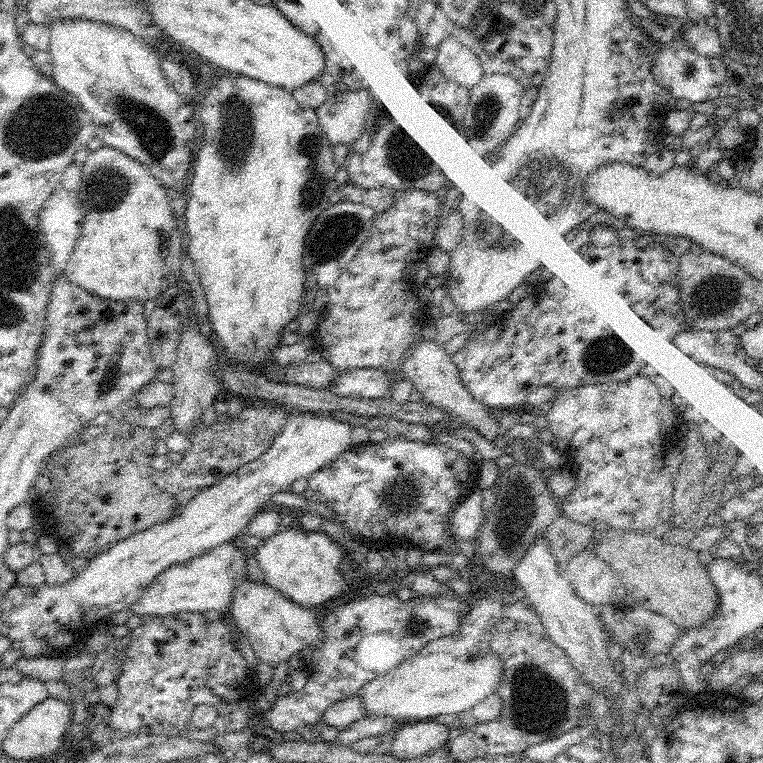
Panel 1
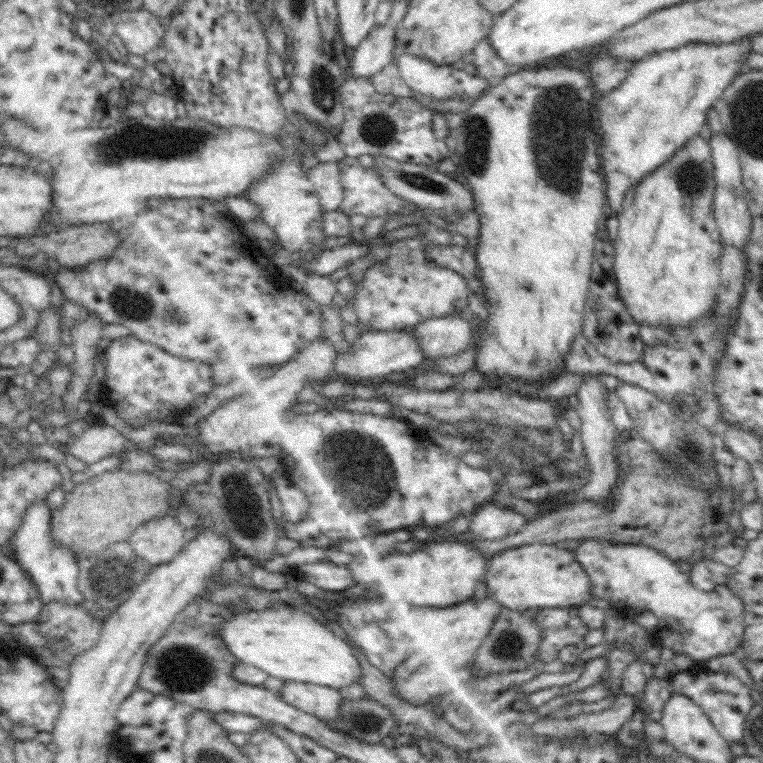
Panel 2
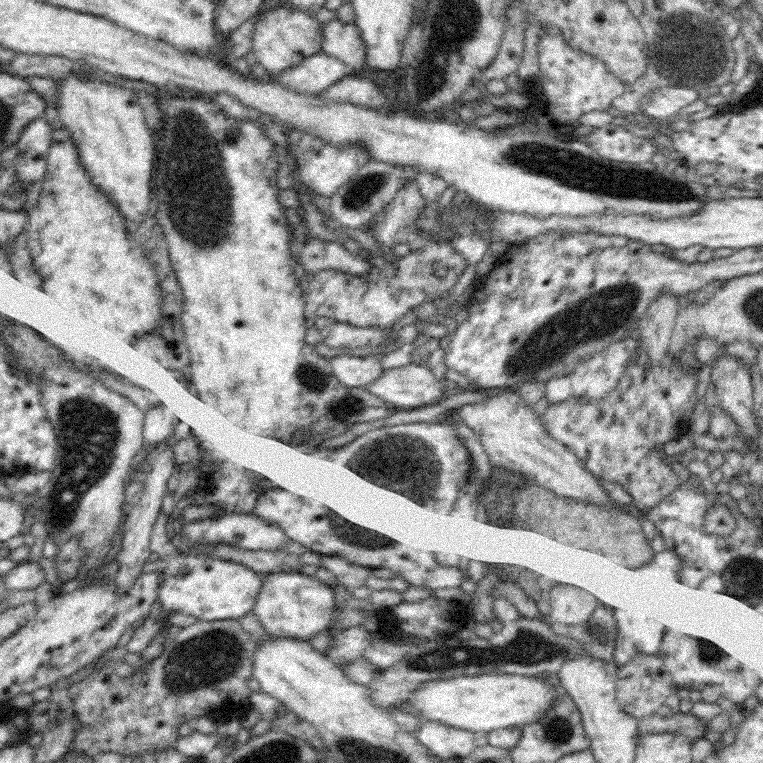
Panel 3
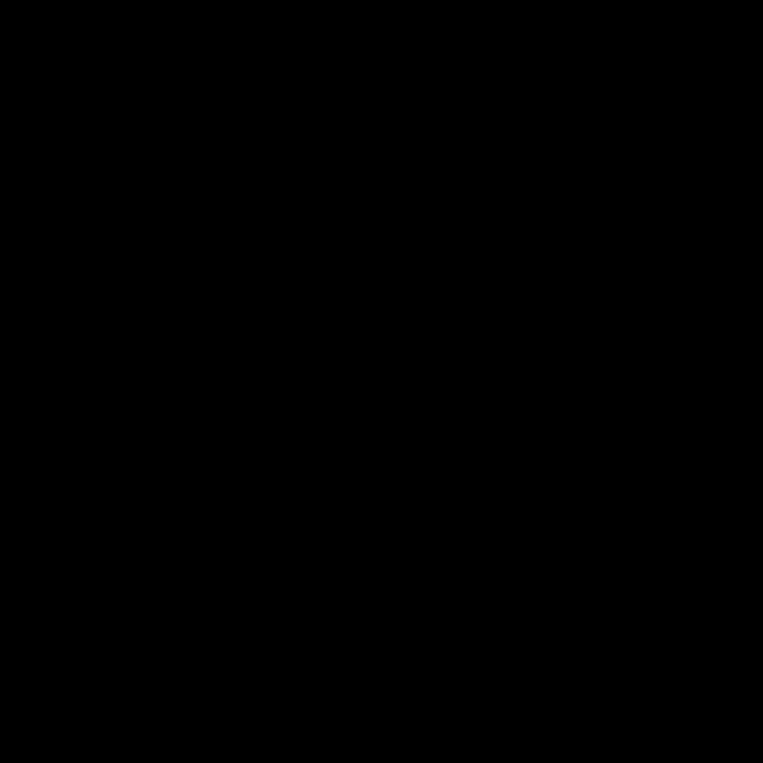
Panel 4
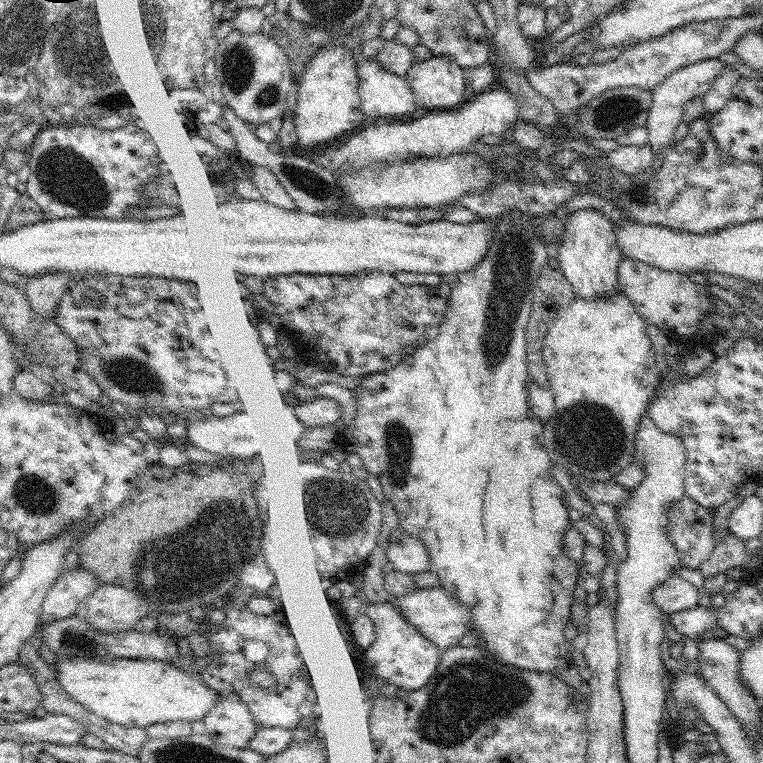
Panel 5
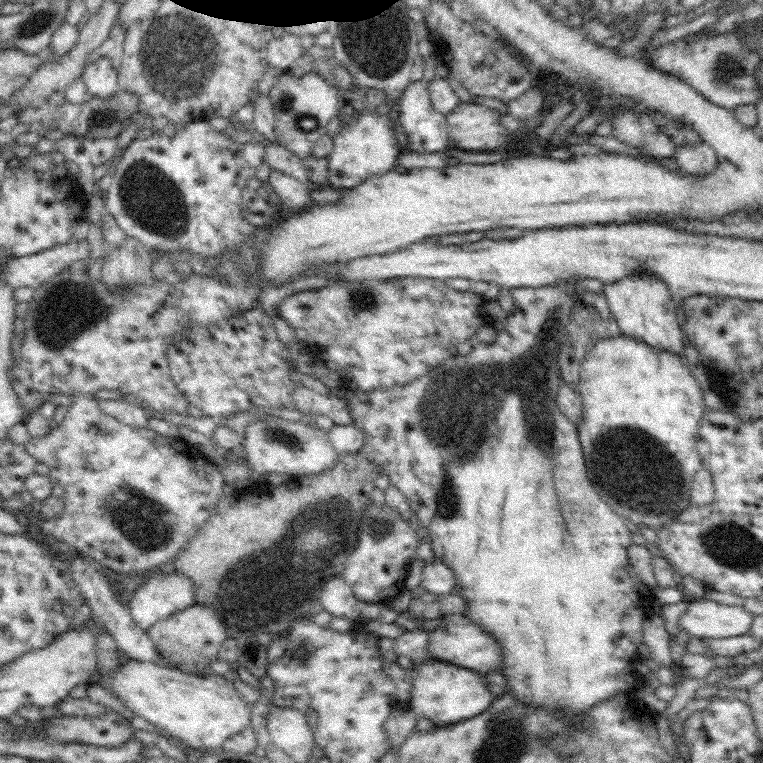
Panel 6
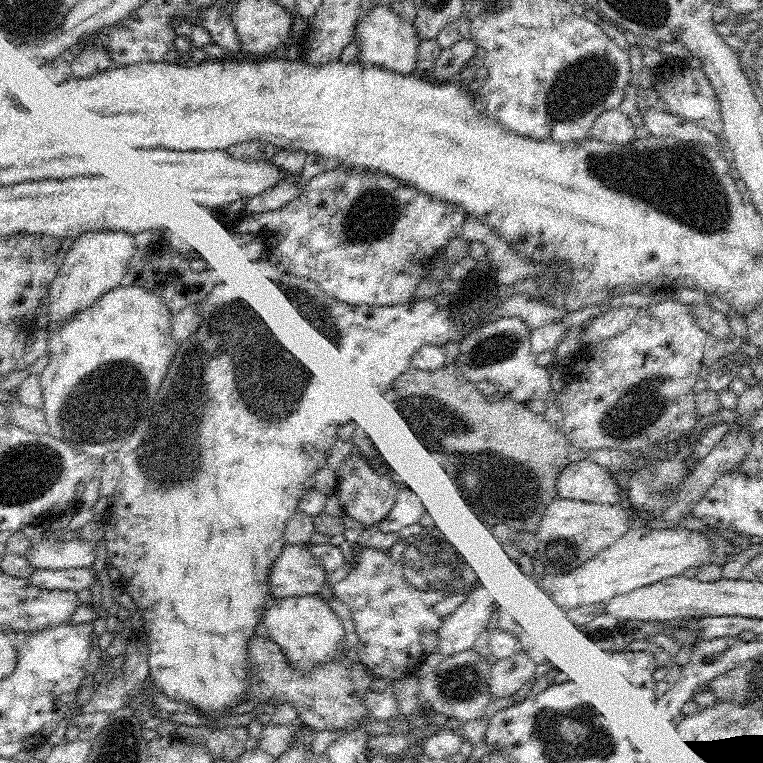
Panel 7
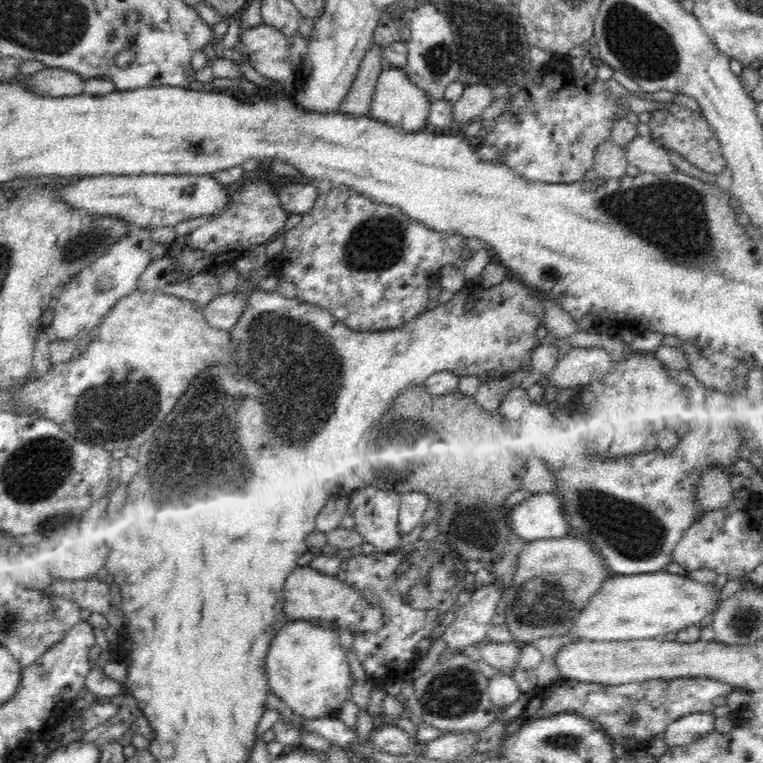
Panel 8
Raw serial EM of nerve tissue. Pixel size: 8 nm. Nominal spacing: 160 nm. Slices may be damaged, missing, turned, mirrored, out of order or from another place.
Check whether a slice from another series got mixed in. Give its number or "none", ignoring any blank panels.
none

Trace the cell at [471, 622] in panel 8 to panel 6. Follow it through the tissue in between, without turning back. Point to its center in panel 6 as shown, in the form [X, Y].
[288, 728]

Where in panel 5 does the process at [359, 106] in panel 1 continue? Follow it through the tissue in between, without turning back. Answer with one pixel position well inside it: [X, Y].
[383, 94]

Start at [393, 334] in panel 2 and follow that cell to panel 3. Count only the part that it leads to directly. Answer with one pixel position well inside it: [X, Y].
[406, 387]

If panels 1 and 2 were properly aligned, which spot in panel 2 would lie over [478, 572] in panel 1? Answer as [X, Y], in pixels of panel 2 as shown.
[279, 548]

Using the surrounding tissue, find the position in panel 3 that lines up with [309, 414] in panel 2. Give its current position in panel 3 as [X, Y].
[438, 431]

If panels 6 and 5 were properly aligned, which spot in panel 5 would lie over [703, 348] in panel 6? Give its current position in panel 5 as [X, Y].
[648, 317]

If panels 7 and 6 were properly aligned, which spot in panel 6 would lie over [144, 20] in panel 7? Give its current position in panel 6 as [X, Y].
[596, 105]

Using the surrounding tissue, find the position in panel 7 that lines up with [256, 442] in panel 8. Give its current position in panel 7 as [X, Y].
[233, 433]

